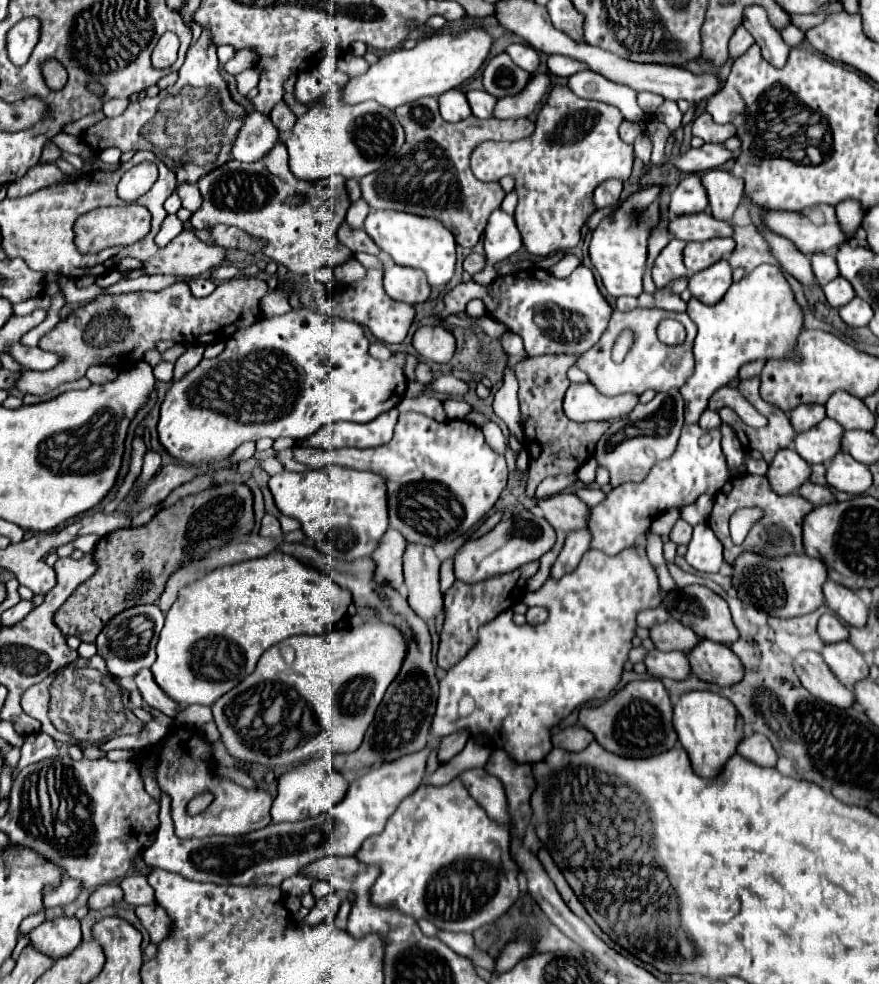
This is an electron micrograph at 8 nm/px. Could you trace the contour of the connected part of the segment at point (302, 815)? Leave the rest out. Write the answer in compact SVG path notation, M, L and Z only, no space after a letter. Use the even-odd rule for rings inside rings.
M314 759L306 765L300 765L288 773L284 773L278 779L278 795L272 803L272 823L284 823L284 821L302 821L308 817L318 817L320 813L326 813L332 805L342 801L346 795L348 783L346 779L334 771L334 767L324 759Z

